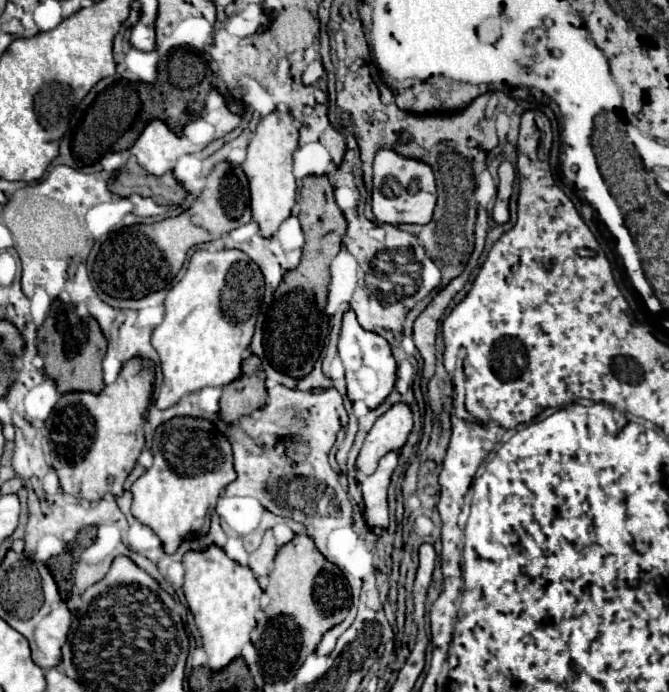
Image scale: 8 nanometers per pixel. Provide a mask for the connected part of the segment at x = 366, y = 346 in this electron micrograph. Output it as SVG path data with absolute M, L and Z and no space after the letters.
M352 310L344 316L344 322L342 322L342 336L338 342L338 354L340 354L344 370L346 370L348 398L352 402L362 400L370 408L376 408L378 404L382 404L386 400L386 396L392 392L394 382L396 382L396 360L392 356L388 342L382 336L364 330L356 322L356 316Z

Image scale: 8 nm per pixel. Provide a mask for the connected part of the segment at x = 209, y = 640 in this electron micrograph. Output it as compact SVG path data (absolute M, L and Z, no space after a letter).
M220 546L188 550L182 562L186 568L184 594L204 638L204 650L208 656L206 666L210 670L220 670L240 656L244 644L250 642L250 634L256 628L256 612L260 610L262 588L250 566L234 562Z

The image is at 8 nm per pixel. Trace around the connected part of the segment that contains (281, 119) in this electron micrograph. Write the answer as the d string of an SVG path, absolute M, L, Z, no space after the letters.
M278 112L264 116L254 136L248 144L246 160L242 162L242 168L250 182L250 206L252 206L252 218L260 224L260 232L264 236L276 234L280 224L290 216L292 206L296 204L296 178L292 174L292 154L298 148L298 128L290 116L290 112Z

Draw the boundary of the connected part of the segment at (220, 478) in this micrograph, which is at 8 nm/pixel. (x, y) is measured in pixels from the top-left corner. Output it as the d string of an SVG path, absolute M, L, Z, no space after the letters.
M178 416L156 428L152 440L152 454L154 454L154 464L132 484L132 496L134 496L132 514L136 520L150 526L160 536L166 552L176 552L176 548L184 538L188 538L188 534L208 532L210 528L208 516L214 510L220 492L230 482L236 480L232 446L222 432L216 432L216 426L210 420Z

